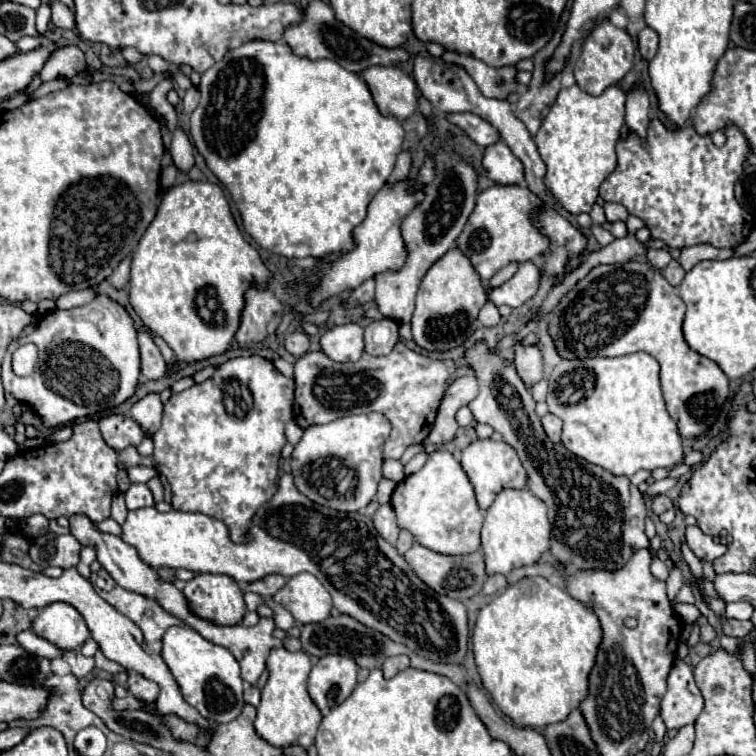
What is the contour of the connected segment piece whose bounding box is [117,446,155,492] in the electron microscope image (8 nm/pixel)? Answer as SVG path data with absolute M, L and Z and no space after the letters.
M135 446L123 448L117 454L119 454L117 456L117 464L119 464L119 480L117 482L119 482L121 492L125 492L131 486L131 482L127 478L127 468L131 468L131 466L153 466L155 464L153 456L141 456Z

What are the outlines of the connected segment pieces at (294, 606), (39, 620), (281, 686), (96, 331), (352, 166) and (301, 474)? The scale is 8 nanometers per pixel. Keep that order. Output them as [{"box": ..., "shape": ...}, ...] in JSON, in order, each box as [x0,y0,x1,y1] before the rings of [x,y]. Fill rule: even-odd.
[{"box":[273,572,331,624],"shape":[[[307,572],[289,578],[273,600],[283,604],[301,624],[323,622],[323,618],[327,618],[331,612],[329,592],[313,574]]]},{"box":[33,602,89,650],"shape":[[[53,602],[41,608],[33,622],[33,630],[61,650],[77,650],[89,638],[89,628],[83,616],[65,602]]]},{"box":[255,648,321,748],"shape":[[[271,648],[267,658],[269,678],[261,690],[261,702],[257,706],[255,730],[269,744],[285,748],[291,744],[299,744],[307,748],[319,730],[321,712],[313,704],[307,692],[307,676],[311,672],[311,658],[307,652],[289,652],[285,648]]]},{"box":[1,294,141,428],"shape":[[[97,294],[91,304],[81,306],[81,308],[53,310],[37,320],[31,334],[21,336],[9,344],[7,354],[3,358],[1,376],[3,376],[5,392],[11,394],[21,404],[27,404],[43,420],[43,424],[47,428],[57,428],[57,426],[73,422],[77,418],[87,418],[97,412],[115,408],[135,394],[135,390],[139,386],[139,378],[141,378],[139,346],[137,346],[137,332],[135,332],[133,320],[121,304],[113,302],[105,294]],[[25,342],[33,342],[39,348],[39,360],[37,360],[37,366],[31,376],[19,378],[11,370],[11,354],[15,348],[19,348]]]},{"box":[191,40,403,258],"shape":[[[251,40],[243,46],[229,50],[223,60],[213,64],[205,74],[201,74],[199,82],[201,102],[191,114],[191,138],[199,150],[199,154],[205,158],[209,170],[217,176],[220,184],[231,194],[233,202],[237,204],[245,232],[260,248],[271,250],[273,254],[285,256],[285,258],[305,258],[305,256],[323,256],[329,252],[351,252],[355,248],[353,230],[363,222],[367,216],[367,206],[371,198],[385,186],[389,174],[393,172],[397,154],[403,148],[403,128],[397,118],[381,116],[367,84],[357,74],[351,74],[343,70],[337,62],[331,60],[309,60],[299,58],[297,54],[291,54],[291,46],[285,42],[265,42],[265,40]]]},{"box":[291,412,391,512],"shape":[[[379,412],[371,414],[355,414],[345,416],[335,422],[323,424],[323,426],[309,426],[301,440],[297,442],[293,454],[291,454],[291,472],[295,478],[295,486],[301,494],[305,494],[315,504],[341,510],[341,512],[357,512],[365,508],[371,498],[377,494],[377,484],[383,478],[381,466],[383,466],[383,444],[391,432],[391,424],[387,418]]]}]

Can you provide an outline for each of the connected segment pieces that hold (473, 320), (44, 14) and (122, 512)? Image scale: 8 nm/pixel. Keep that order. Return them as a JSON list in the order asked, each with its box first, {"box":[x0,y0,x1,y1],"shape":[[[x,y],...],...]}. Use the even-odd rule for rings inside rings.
[{"box":[411,248,487,352],"shape":[[[451,248],[427,270],[419,284],[417,306],[411,318],[413,340],[431,352],[445,352],[463,344],[477,330],[477,314],[485,302],[487,290],[479,274],[475,274],[475,266],[471,266],[471,260],[459,248]]]},{"box":[36,3,51,34],"shape":[[[42,3],[36,11],[36,28],[39,34],[44,34],[47,29],[47,24],[51,20],[51,7]]]},{"box":[111,492,129,524],"shape":[[[119,492],[119,494],[113,498],[113,504],[111,504],[111,518],[113,518],[117,524],[123,524],[127,512],[129,512],[129,510],[127,510],[127,506],[125,506],[125,496]]]}]

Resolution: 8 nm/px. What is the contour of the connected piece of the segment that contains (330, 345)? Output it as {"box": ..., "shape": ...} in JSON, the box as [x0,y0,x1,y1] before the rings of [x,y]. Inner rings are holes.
{"box":[321,322,363,362],"shape":[[[349,322],[321,336],[321,350],[335,362],[357,362],[363,354],[363,328]]]}

